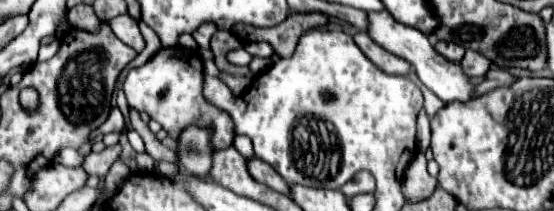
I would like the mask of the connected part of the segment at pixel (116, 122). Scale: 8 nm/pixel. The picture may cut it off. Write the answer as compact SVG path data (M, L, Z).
M116 106L116 108L112 108L112 112L110 112L108 120L104 122L104 126L100 126L96 132L92 132L90 138L94 140L98 134L108 134L108 132L114 132L114 130L122 130L122 126L124 126L124 116L122 116L120 108Z

